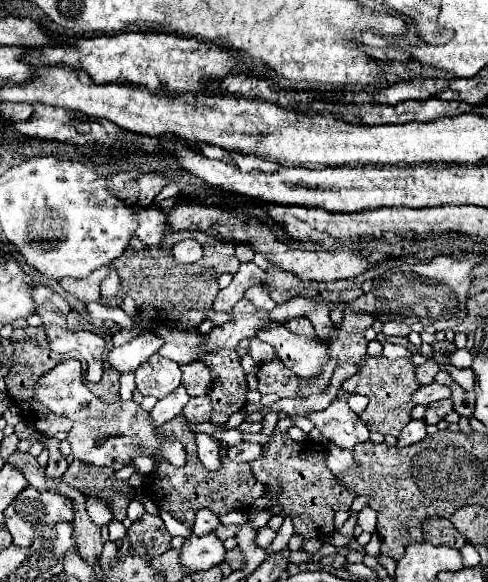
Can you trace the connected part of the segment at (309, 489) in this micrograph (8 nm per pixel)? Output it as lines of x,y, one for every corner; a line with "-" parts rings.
273,433
273,441
263,445
259,459
251,461
253,475
271,491
279,489
277,505
291,517
295,533
303,539
327,539
333,531
333,515
339,509
351,509
353,491
327,469
327,451
315,441
295,443
287,433

